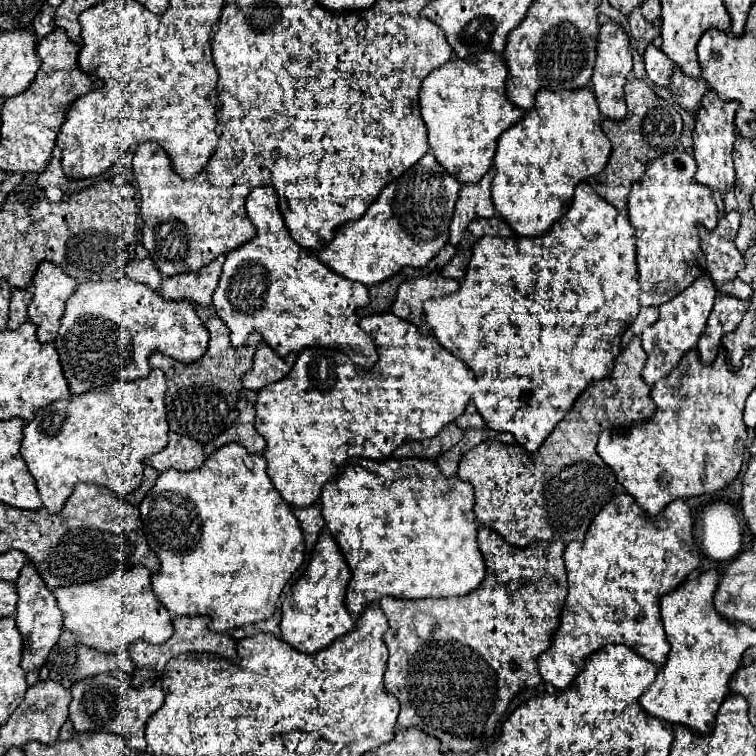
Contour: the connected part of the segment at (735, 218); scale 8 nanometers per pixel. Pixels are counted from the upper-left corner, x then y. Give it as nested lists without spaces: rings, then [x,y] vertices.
[[[727,213],[715,227],[715,231],[707,231],[699,227],[701,249],[707,257],[707,273],[713,279],[717,291],[725,295],[733,295],[739,299],[751,297],[751,287],[737,279],[737,273],[743,269],[743,255],[735,249],[735,237],[739,231],[739,213]]]

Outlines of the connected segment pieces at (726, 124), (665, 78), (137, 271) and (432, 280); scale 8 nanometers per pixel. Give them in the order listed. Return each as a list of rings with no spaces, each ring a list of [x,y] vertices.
[[[709,89],[701,101],[701,109],[697,111],[697,121],[695,121],[695,129],[693,129],[693,157],[697,161],[697,173],[695,173],[695,181],[701,185],[707,185],[711,191],[719,191],[719,193],[727,193],[729,187],[735,183],[735,169],[733,169],[733,143],[735,143],[735,127],[733,127],[733,119],[735,113],[739,109],[739,103],[731,101],[725,103],[717,97],[717,93],[713,89]]]
[[[647,45],[643,59],[645,59],[645,71],[649,81],[653,81],[657,87],[669,87],[675,63],[655,45]]]
[[[149,257],[143,259],[143,261],[133,259],[125,267],[125,277],[151,287],[153,291],[159,291],[161,289],[161,283],[163,283],[163,275],[159,273],[159,269],[155,269],[155,265],[153,265],[153,261]]]
[[[431,273],[427,277],[407,279],[401,283],[397,291],[397,299],[391,307],[391,313],[419,327],[423,335],[431,333],[423,315],[423,303],[427,299],[437,299],[443,295],[451,295],[459,289],[459,281],[445,279],[441,273]]]

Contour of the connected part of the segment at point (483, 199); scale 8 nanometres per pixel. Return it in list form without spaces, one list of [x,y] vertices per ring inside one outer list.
[[[491,167],[479,183],[461,187],[461,195],[459,195],[459,201],[455,205],[455,215],[453,215],[451,227],[449,227],[449,243],[451,245],[457,245],[461,241],[463,231],[467,229],[467,225],[473,219],[495,217],[495,207],[491,201],[493,177],[495,177],[495,169]]]

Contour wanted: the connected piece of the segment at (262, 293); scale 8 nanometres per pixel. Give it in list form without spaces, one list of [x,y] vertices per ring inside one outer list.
[[[253,189],[247,197],[247,215],[257,235],[225,255],[223,275],[213,293],[213,307],[231,331],[231,347],[243,347],[249,333],[259,331],[279,357],[307,347],[331,347],[341,349],[361,369],[373,369],[379,355],[373,339],[357,325],[355,313],[369,305],[367,287],[339,277],[291,239],[277,207],[275,189]]]

